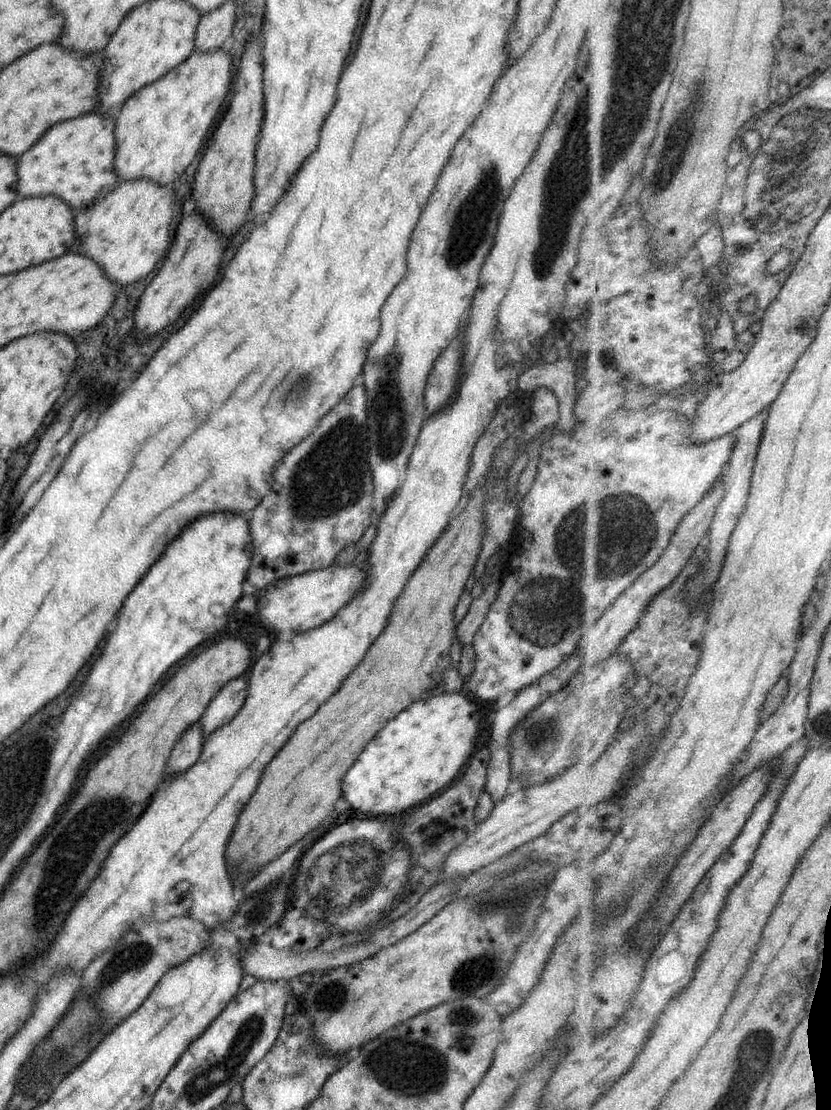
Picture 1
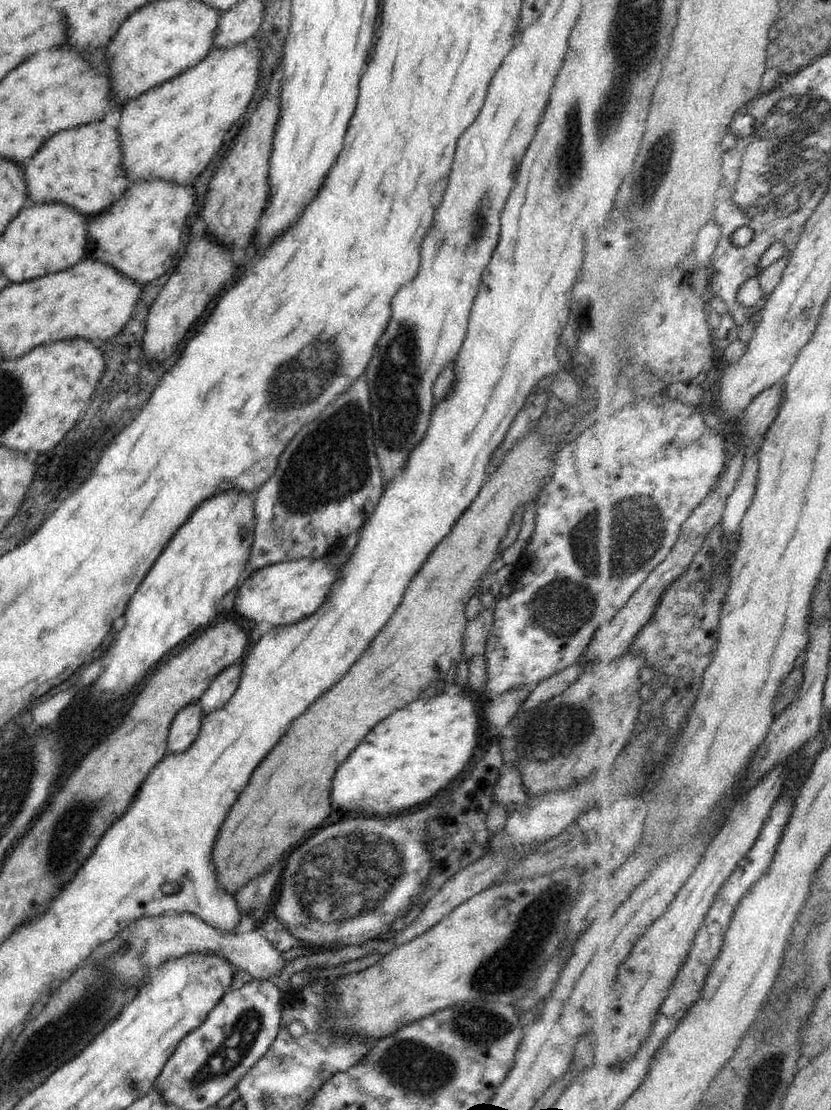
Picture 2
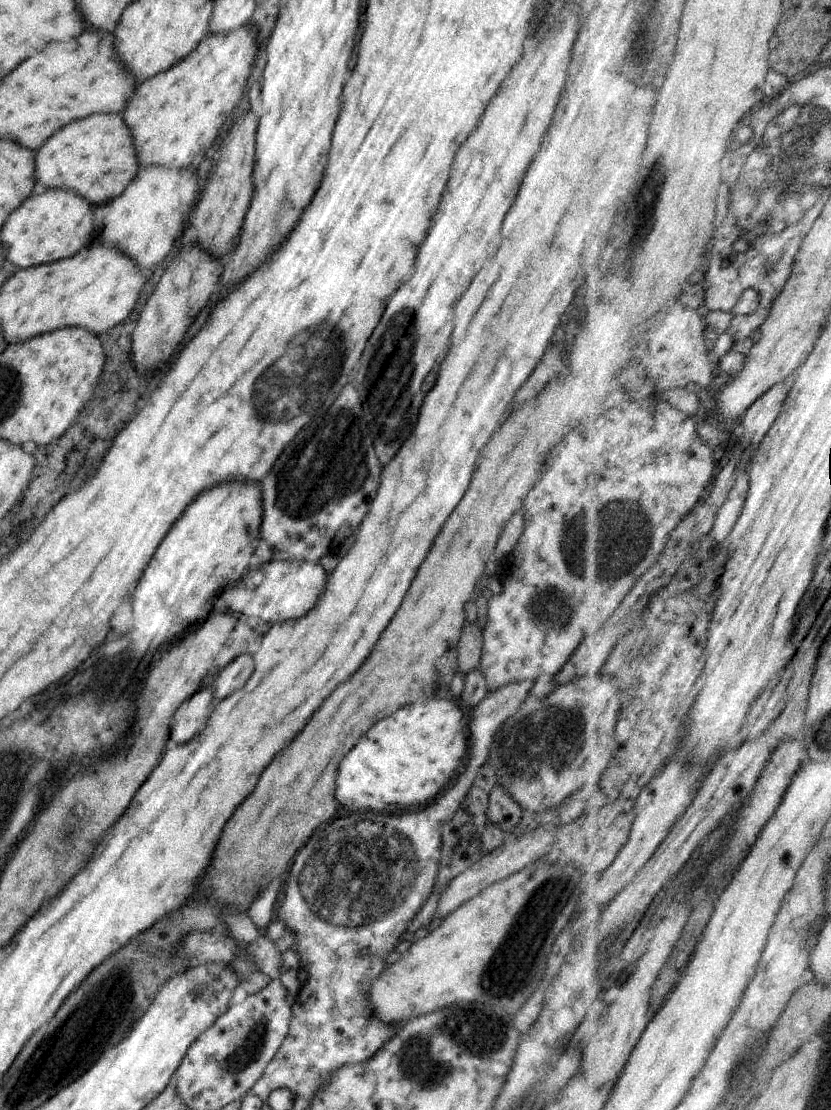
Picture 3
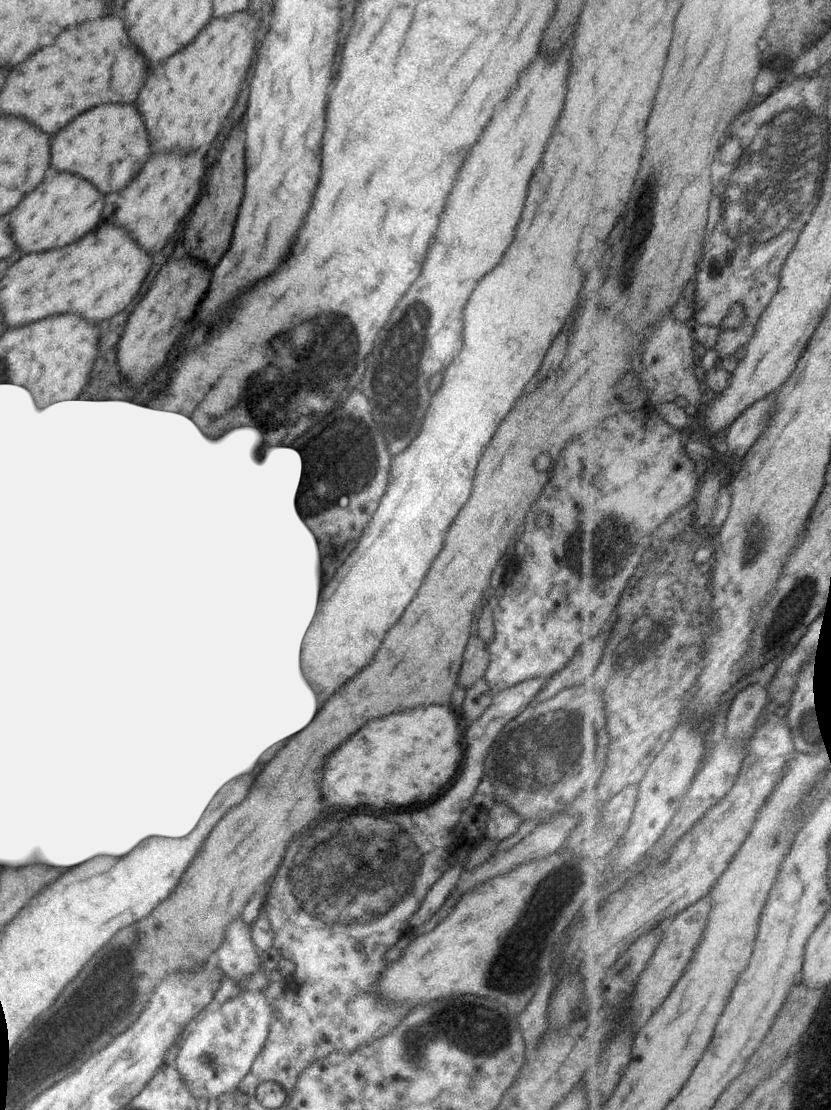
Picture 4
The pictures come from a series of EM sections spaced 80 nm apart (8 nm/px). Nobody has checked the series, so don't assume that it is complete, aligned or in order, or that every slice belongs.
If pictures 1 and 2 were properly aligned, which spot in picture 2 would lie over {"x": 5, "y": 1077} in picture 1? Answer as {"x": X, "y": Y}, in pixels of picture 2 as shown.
{"x": 0, "y": 1063}

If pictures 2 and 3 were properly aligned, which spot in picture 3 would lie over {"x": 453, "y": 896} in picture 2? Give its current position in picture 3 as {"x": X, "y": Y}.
{"x": 453, "y": 900}

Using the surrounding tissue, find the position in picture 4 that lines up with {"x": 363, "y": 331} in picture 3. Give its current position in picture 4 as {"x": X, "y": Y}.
{"x": 369, "y": 333}

